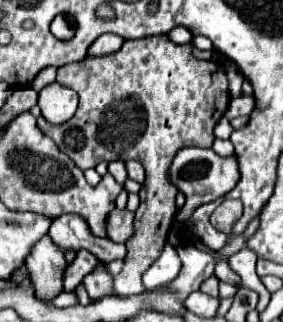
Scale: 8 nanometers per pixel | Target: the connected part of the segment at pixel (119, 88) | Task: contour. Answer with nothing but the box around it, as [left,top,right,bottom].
[37,35,229,295]

